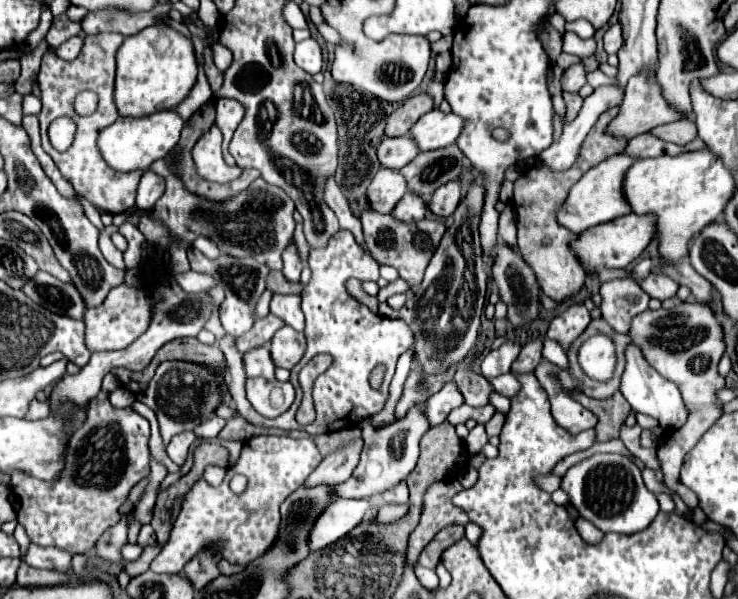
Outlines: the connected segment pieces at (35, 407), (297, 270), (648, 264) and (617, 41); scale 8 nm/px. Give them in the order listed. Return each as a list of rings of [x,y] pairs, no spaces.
[[[48,398],[45,402],[40,402],[38,399],[31,402],[29,410],[25,416],[27,420],[38,420],[49,416],[49,403]]]
[[[291,244],[285,252],[283,252],[283,276],[289,280],[289,282],[299,282],[299,276],[301,276],[301,268],[303,268],[303,264],[301,264],[301,260],[299,260],[299,256],[297,256],[297,250],[295,250],[295,246]]]
[[[644,259],[640,263],[634,266],[632,272],[632,278],[635,281],[640,281],[645,279],[650,273],[654,266],[654,261],[652,259]]]
[[[619,24],[609,26],[609,30],[605,32],[603,42],[605,42],[605,52],[607,52],[607,54],[617,54],[619,48],[621,48],[621,44],[623,44],[623,38],[621,38],[621,26],[619,26]]]

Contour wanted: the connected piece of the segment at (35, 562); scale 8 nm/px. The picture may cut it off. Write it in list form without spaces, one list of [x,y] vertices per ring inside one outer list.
[[[29,542],[25,558],[23,558],[29,566],[33,568],[57,568],[57,570],[67,570],[71,566],[71,554],[59,548],[45,548],[39,544]]]

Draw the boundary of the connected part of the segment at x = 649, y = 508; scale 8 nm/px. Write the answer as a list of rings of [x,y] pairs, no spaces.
[[[595,454],[581,464],[569,468],[563,476],[561,488],[571,496],[571,504],[579,516],[593,522],[601,532],[635,534],[649,528],[651,520],[659,514],[659,502],[647,490],[641,470],[621,454]]]

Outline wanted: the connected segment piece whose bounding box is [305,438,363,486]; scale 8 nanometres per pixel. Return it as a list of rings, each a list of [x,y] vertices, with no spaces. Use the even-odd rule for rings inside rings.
[[[355,438],[349,444],[343,444],[335,452],[327,454],[321,460],[319,468],[307,478],[305,486],[317,486],[317,484],[335,486],[335,484],[345,482],[359,462],[361,448],[363,448],[363,438]]]

